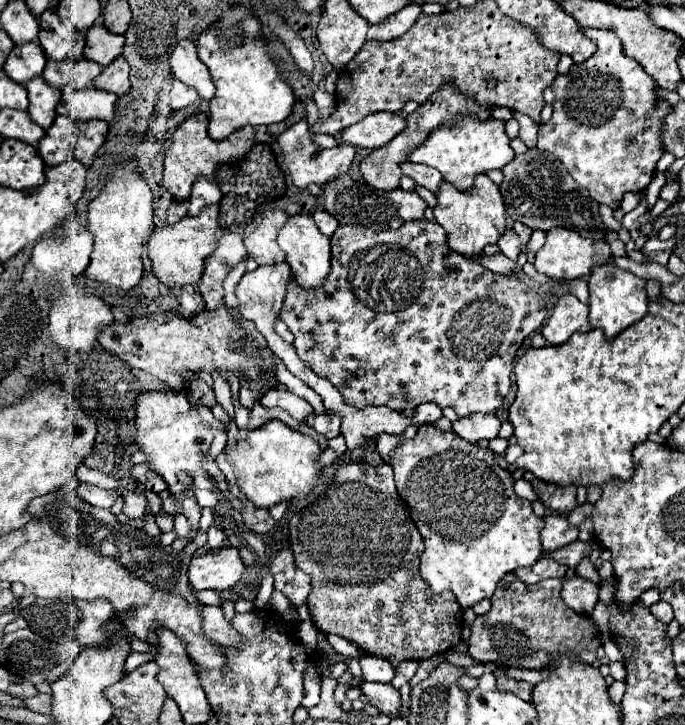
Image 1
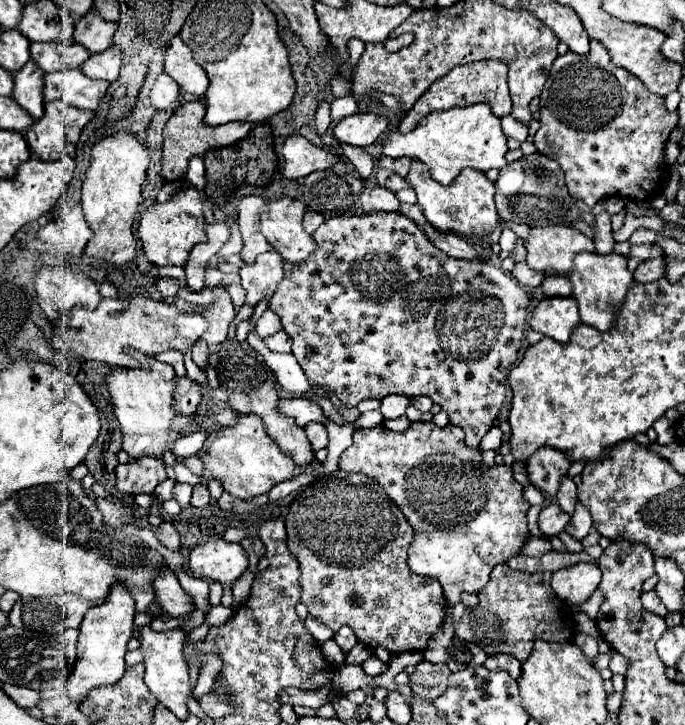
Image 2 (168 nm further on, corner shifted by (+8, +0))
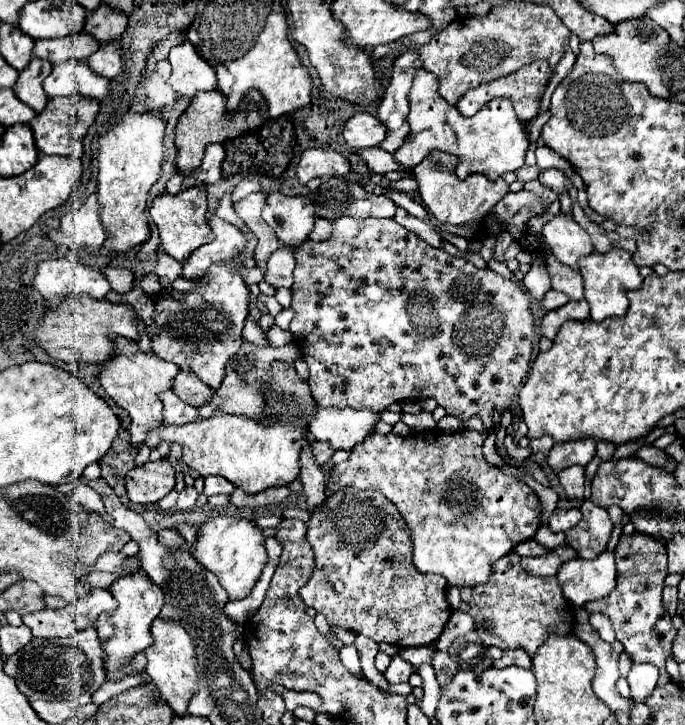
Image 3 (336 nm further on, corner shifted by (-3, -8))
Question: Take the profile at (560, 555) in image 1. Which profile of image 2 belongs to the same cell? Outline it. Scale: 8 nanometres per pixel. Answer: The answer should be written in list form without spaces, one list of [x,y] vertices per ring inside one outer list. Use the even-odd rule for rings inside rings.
[[[530,538],[528,544],[524,544],[522,554],[526,554],[526,556],[544,556],[550,550],[552,550],[552,546],[550,546],[548,540],[544,540],[544,538]]]

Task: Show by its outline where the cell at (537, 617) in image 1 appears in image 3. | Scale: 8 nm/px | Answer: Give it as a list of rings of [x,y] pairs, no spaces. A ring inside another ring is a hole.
[[[511,552],[494,563],[493,574],[487,584],[473,588],[469,614],[475,620],[485,646],[523,648],[529,656],[547,640],[549,634],[569,634],[573,630],[573,606],[563,598],[555,576],[531,576],[520,566],[521,557]]]

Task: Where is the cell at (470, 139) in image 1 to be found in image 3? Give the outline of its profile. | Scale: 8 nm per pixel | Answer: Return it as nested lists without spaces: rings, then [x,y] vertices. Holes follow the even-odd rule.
[[[423,68],[415,70],[413,88],[409,90],[411,132],[405,138],[403,146],[393,154],[395,162],[399,162],[405,168],[413,168],[431,150],[457,154],[459,164],[455,172],[461,180],[467,174],[475,174],[475,172],[487,174],[489,180],[497,180],[505,172],[515,172],[523,166],[523,158],[529,148],[529,136],[527,136],[525,124],[517,118],[511,100],[497,98],[491,104],[483,106],[475,116],[465,118],[459,114],[455,106],[443,100],[437,90],[439,90],[439,80],[435,74]]]

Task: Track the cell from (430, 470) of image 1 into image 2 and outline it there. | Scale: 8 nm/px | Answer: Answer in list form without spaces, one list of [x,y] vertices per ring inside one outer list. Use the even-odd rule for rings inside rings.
[[[412,422],[406,432],[392,432],[386,426],[356,428],[354,444],[342,452],[338,468],[344,472],[362,472],[384,486],[386,494],[414,528],[414,540],[408,548],[410,570],[438,580],[452,606],[460,602],[462,592],[478,594],[488,584],[492,568],[518,556],[530,538],[526,526],[530,504],[522,496],[522,484],[514,480],[512,468],[486,466],[482,450],[468,448],[464,444],[464,430],[452,424],[438,428],[434,422]]]

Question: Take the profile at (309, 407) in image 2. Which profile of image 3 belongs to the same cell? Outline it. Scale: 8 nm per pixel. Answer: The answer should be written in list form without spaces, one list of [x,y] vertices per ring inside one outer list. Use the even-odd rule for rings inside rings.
[[[319,408],[309,422],[309,434],[319,442],[329,442],[335,450],[351,450],[373,434],[381,414],[369,408]]]

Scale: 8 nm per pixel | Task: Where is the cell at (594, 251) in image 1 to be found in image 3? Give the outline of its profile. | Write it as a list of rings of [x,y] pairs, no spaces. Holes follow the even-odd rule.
[[[559,212],[543,226],[543,238],[559,262],[577,270],[577,260],[593,252],[589,234],[573,220],[571,214]]]

